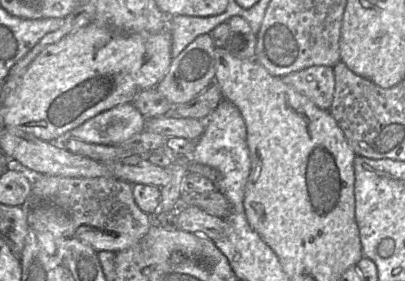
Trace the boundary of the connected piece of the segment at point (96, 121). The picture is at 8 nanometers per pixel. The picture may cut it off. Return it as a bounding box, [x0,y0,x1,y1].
[69,103,146,146]

